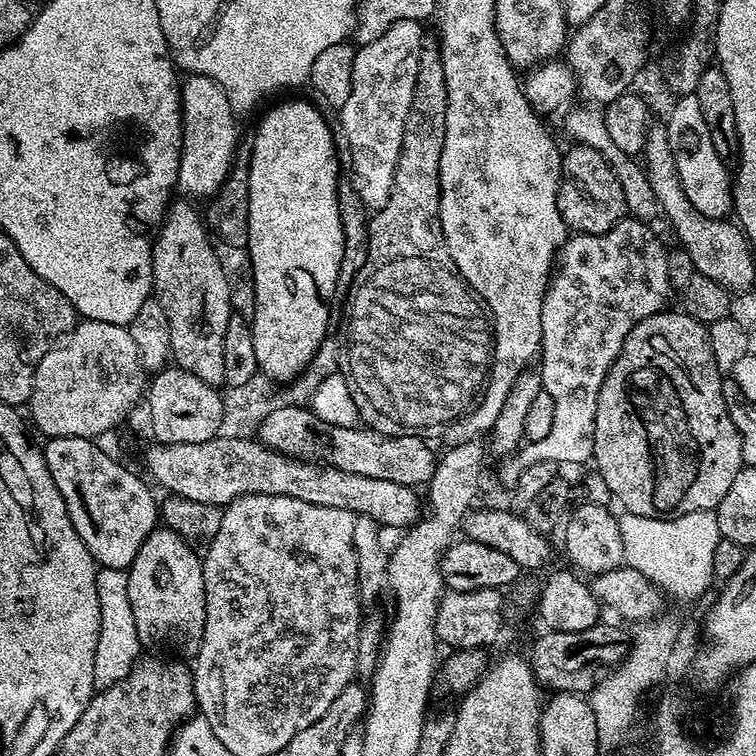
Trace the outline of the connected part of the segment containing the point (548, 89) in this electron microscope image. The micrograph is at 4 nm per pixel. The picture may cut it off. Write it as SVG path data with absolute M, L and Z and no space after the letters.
M548 60L541 65L537 65L529 71L530 75L523 83L523 90L534 111L540 116L548 117L556 114L565 114L562 126L565 132L575 143L590 146L591 149L598 150L603 157L608 156L608 148L618 148L611 141L610 134L607 133L606 122L603 111L596 106L581 104L578 108L571 108L574 98L576 99L578 89L576 78L571 68L560 60Z

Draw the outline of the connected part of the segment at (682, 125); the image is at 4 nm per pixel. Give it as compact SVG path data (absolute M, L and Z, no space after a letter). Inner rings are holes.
M693 94L681 96L677 104L668 112L668 137L670 150L674 150L674 163L678 166L678 178L682 178L682 190L686 190L686 198L694 202L694 207L706 214L706 218L722 220L731 217L734 212L732 202L733 177L729 165L714 150L714 141L710 139L710 129L702 119L702 106Z

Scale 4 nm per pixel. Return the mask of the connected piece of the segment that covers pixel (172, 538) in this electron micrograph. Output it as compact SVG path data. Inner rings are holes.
M157 526L142 542L142 550L126 570L130 607L134 610L134 622L138 626L138 638L141 645L161 644L164 648L173 648L176 652L195 654L200 649L204 623L206 622L206 590L204 589L204 565L201 557L196 556L197 549L186 543L180 535L166 526Z

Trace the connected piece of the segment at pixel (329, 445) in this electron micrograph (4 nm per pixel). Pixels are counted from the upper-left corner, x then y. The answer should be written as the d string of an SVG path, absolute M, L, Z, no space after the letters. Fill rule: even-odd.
M273 407L272 413L262 422L258 440L270 450L281 452L292 460L315 458L333 468L350 474L362 474L366 478L386 478L386 482L398 482L408 488L427 486L436 472L437 453L432 453L427 439L415 436L383 436L367 426L346 428L319 420L311 407Z

